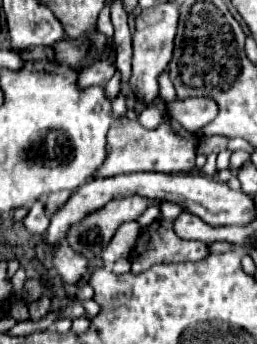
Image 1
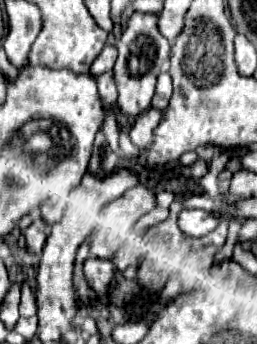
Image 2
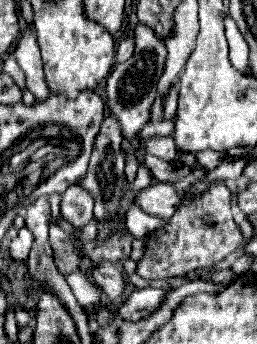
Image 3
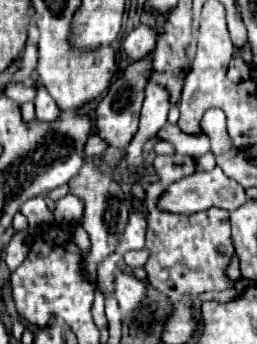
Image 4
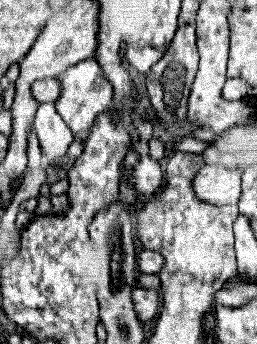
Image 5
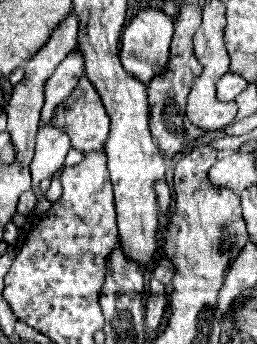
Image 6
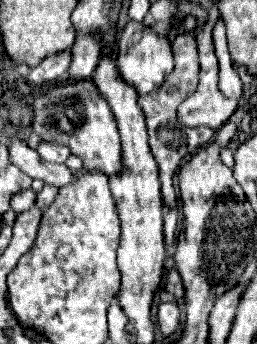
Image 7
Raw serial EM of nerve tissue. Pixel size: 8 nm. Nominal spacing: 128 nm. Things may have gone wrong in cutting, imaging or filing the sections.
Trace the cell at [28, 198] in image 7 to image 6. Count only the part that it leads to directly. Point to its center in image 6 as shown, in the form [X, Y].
[27, 203]

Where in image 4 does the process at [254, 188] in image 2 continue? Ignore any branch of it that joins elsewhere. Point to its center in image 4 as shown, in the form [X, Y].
[246, 220]

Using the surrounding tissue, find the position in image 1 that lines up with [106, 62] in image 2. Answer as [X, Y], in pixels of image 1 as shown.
[112, 65]

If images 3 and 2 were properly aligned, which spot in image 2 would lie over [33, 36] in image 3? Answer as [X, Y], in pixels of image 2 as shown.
[27, 33]

